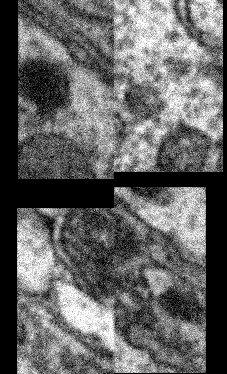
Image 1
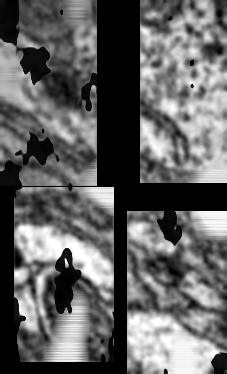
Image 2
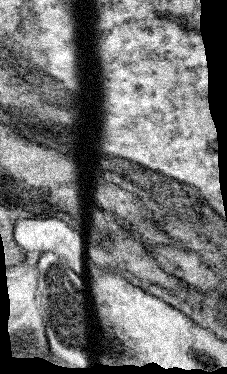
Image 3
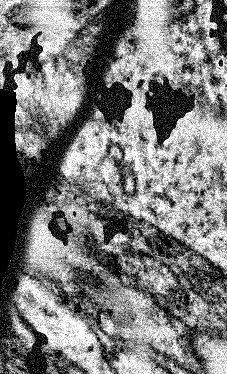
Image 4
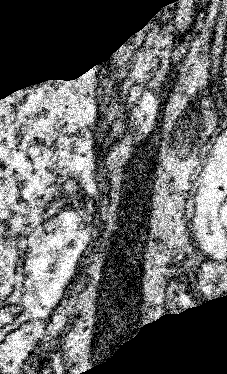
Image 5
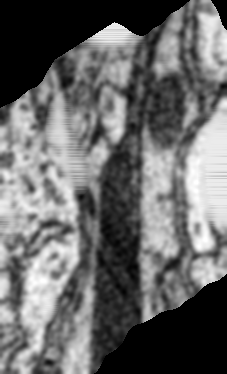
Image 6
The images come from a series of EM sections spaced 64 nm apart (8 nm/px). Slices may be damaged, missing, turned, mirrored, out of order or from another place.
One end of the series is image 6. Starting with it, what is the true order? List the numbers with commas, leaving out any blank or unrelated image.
6, 5, 4, 3, 2, 1

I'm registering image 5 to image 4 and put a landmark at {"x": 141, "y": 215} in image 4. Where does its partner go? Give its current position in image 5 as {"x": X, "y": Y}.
{"x": 91, "y": 150}

